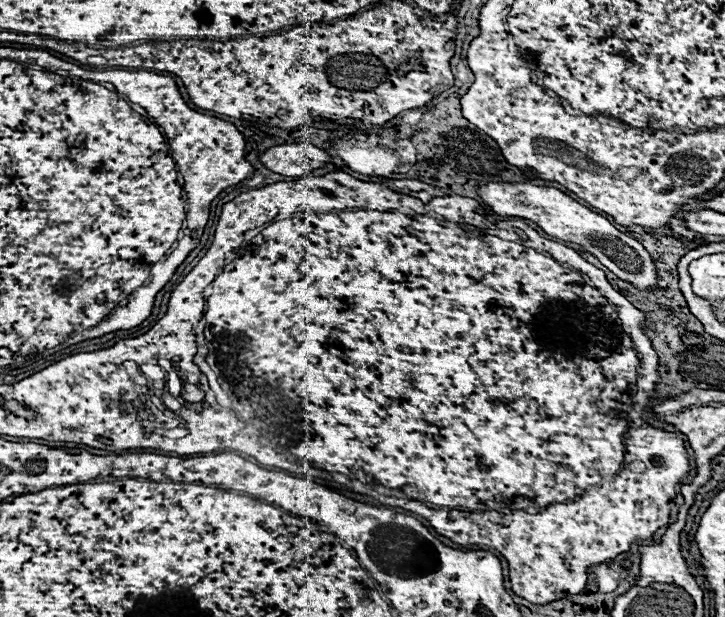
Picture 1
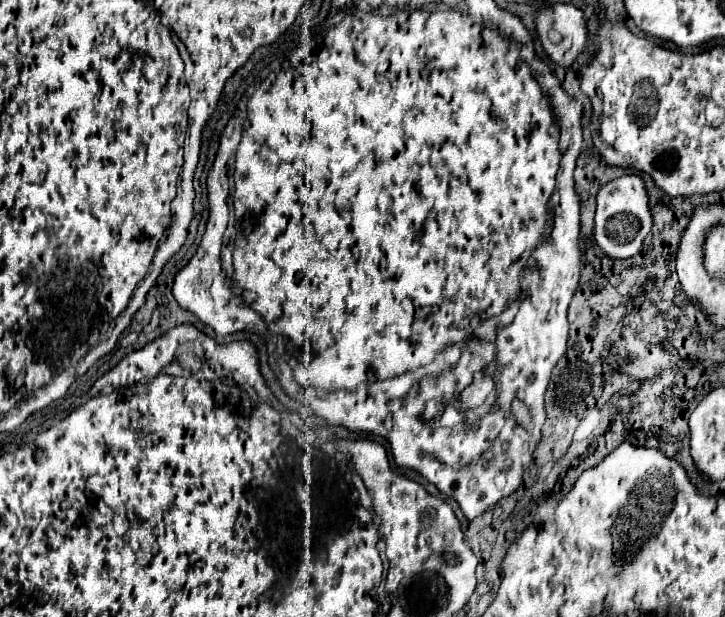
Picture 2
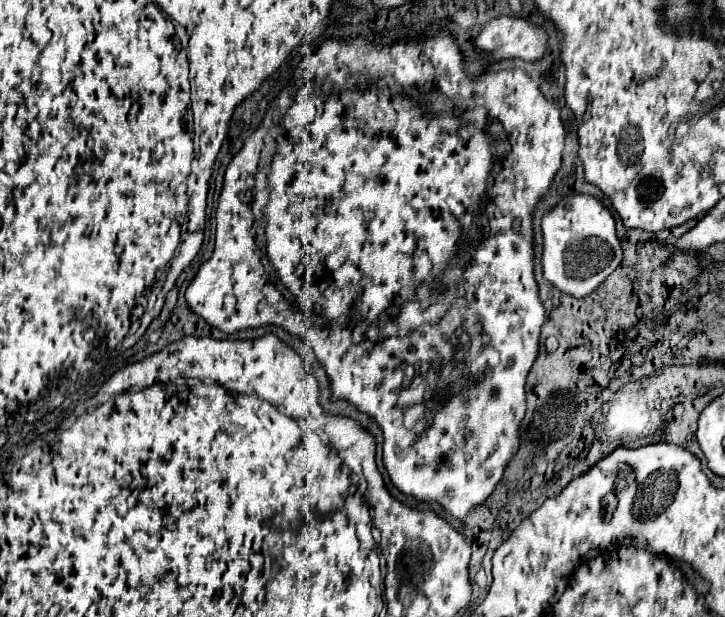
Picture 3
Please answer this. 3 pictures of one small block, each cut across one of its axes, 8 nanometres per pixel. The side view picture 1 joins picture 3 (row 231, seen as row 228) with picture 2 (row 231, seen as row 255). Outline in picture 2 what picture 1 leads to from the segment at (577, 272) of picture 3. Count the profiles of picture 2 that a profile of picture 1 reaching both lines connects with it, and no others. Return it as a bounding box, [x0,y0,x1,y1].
[594,174,652,260]

